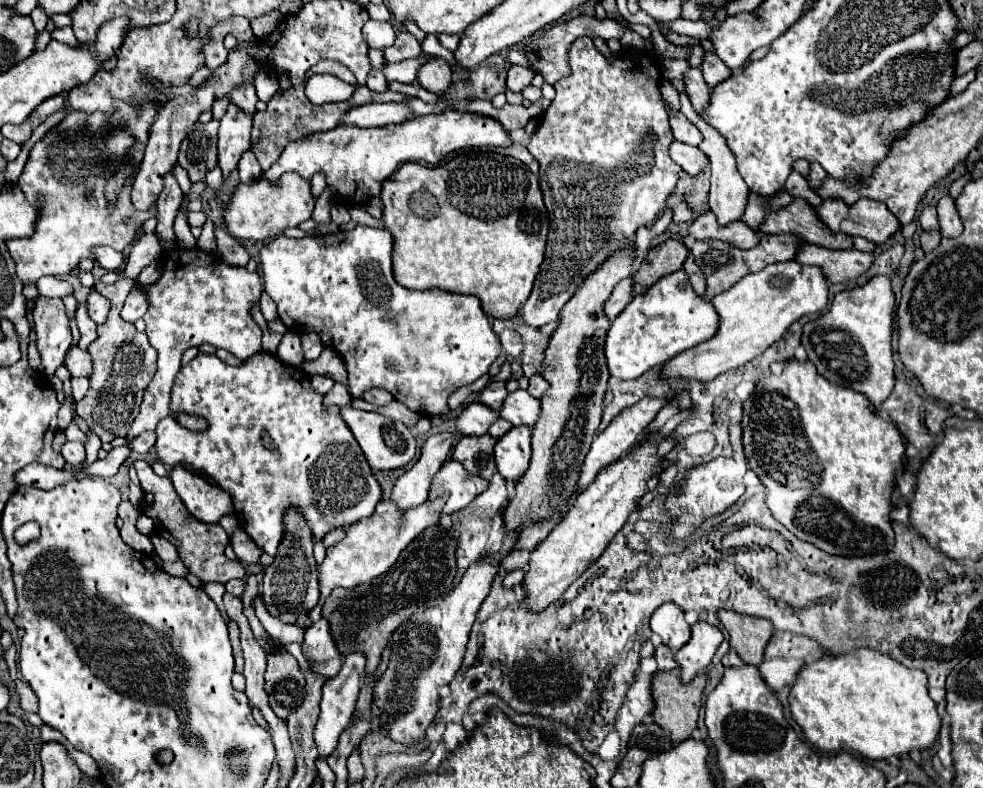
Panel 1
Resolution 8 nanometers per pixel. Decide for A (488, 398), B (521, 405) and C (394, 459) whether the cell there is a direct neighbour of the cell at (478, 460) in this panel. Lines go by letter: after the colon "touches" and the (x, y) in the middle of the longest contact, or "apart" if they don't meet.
A: apart
B: apart
C: apart

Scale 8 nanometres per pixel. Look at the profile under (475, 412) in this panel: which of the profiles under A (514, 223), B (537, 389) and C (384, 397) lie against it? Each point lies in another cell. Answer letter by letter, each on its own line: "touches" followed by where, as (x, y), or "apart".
A: apart
B: apart
C: apart

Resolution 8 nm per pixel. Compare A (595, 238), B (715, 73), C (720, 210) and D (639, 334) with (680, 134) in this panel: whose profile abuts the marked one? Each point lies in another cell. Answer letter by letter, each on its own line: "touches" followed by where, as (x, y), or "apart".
A: touches (669, 125)
B: apart
C: touches (694, 125)
D: apart

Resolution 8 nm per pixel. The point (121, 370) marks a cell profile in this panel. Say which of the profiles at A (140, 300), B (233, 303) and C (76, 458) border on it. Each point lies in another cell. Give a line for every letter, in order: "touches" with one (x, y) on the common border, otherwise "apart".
A: touches (123, 305)
B: touches (149, 383)
C: apart

